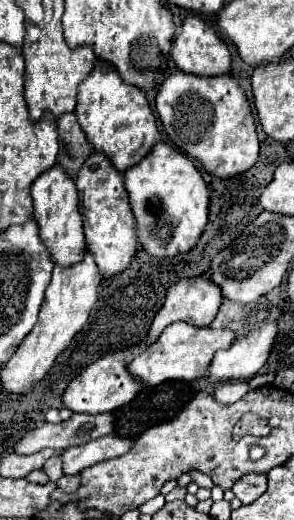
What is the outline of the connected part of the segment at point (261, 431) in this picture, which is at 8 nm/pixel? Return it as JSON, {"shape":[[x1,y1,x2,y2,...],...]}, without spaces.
{"shape":[[245,414,237,426,233,429,233,438,237,441,237,438,243,438,245,434,251,434,251,436,267,436,269,434,269,426,263,418,259,416,253,416,253,414]]}

